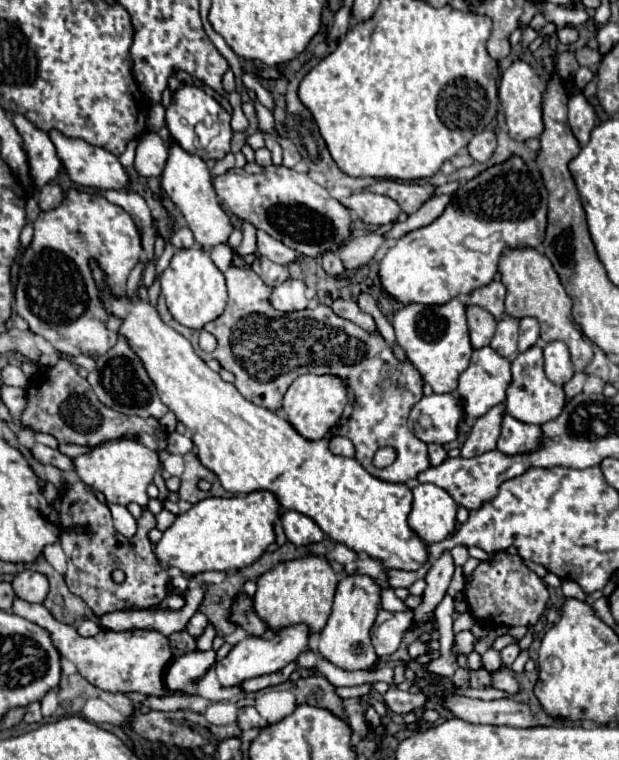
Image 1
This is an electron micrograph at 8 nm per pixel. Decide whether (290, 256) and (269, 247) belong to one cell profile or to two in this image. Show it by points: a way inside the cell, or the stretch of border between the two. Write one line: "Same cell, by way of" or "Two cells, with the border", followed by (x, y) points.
Same cell, by way of (289, 255)

